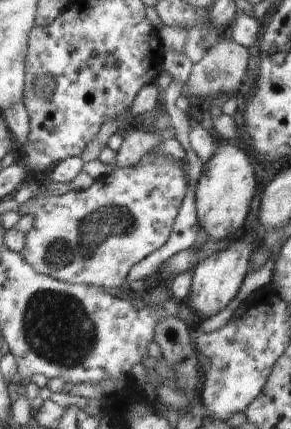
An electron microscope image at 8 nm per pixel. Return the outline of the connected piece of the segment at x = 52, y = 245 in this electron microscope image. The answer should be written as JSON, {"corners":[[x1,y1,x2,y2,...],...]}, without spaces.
{"corners":[[149,153,145,154,135,165,126,168,117,168,108,176,98,177,88,190,71,190,60,196,46,195,41,190,35,193,30,200,22,203,19,214,33,214,35,220,32,229,26,233,25,247,20,251,20,254,25,258,35,271,40,274,52,277,56,280,69,282,70,284,87,284,94,286,105,287,121,287,121,284,127,280,129,270,136,264,145,259,150,253,157,251,171,235,175,218,177,217,179,208,181,207,183,198,185,197,189,177,187,176,188,165,182,166,181,163,173,162,173,157,160,156,149,157]]}

